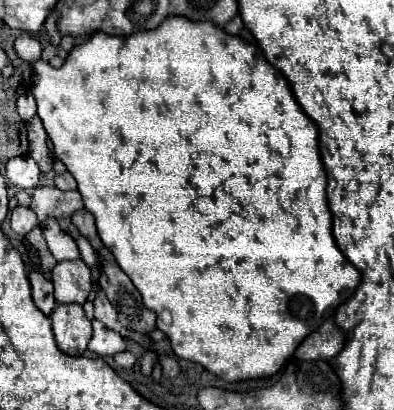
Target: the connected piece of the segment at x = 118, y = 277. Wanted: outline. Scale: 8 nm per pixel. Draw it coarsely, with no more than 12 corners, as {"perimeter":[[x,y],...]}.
{"perimeter":[[102,260],[98,284],[126,330],[148,336],[156,314],[116,262]]}

